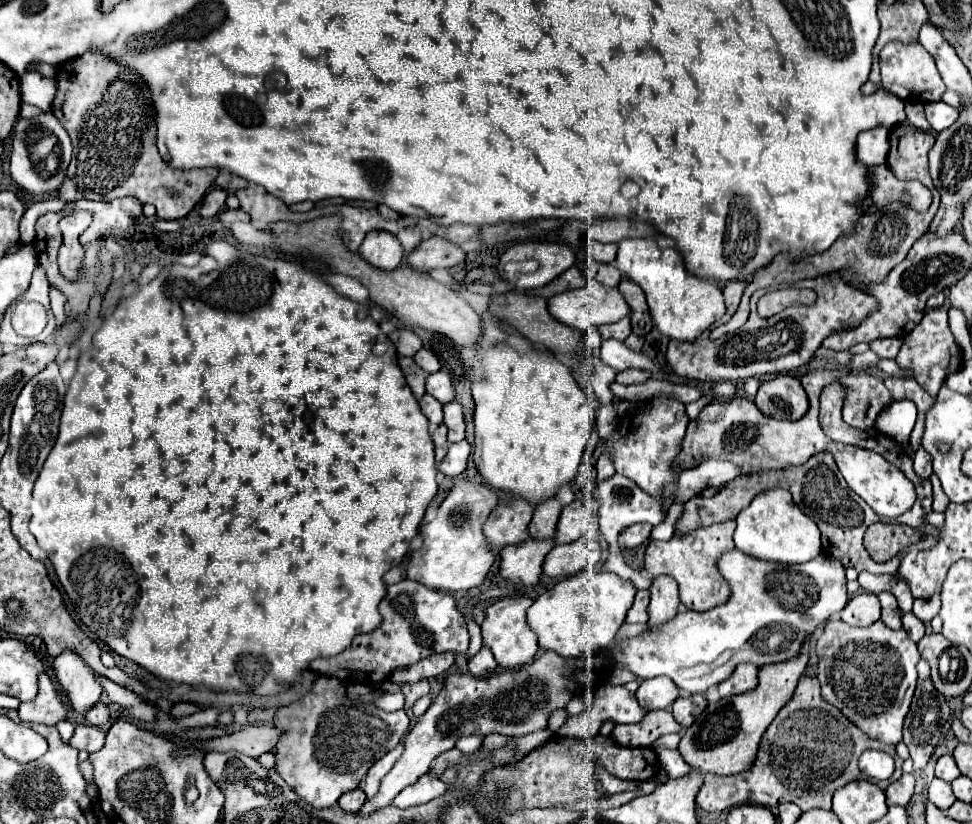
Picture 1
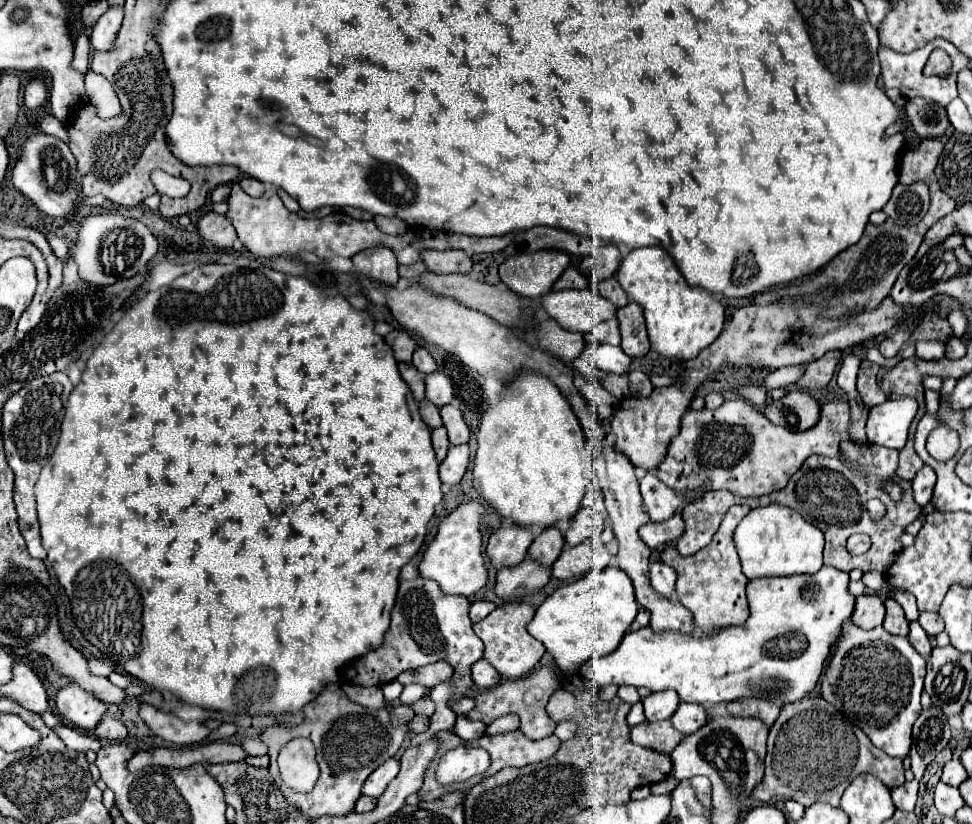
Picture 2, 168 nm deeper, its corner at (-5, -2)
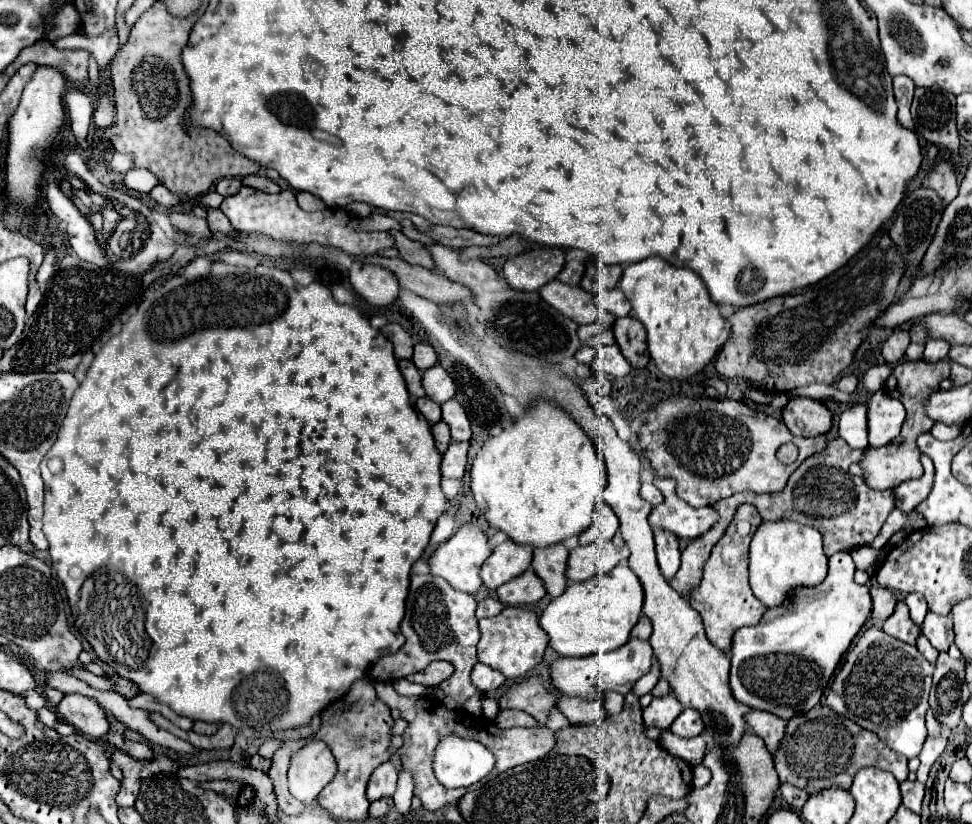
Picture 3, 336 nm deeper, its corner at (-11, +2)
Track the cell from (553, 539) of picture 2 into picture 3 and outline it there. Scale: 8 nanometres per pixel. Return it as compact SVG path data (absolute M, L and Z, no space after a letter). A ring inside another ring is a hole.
M555 544L551 548L537 548L533 556L533 570L543 580L543 586L551 598L563 594L567 586L567 548L563 544Z

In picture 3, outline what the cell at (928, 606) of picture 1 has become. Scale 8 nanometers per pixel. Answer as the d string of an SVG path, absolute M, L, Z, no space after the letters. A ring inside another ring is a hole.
M933 612L927 614L925 622L921 624L921 632L925 638L929 638L929 642L939 650L939 652L947 652L949 646L955 640L953 634L953 622L949 616L937 616Z

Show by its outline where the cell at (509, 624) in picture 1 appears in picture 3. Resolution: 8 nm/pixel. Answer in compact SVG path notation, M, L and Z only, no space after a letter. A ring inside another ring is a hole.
M503 608L501 614L493 618L479 620L481 640L477 644L477 658L481 664L499 670L505 678L523 678L529 670L533 670L541 660L547 648L549 636L539 626L535 612L527 608Z

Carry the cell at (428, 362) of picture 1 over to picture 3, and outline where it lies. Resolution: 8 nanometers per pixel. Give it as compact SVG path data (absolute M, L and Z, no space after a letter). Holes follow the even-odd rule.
M415 344L413 352L413 364L417 364L419 370L427 370L437 362L437 354L429 344Z

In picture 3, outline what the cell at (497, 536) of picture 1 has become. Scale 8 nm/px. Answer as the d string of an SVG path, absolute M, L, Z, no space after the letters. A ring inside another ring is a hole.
M505 540L493 550L493 554L485 560L481 568L483 586L487 590L499 588L501 584L523 574L531 566L531 560L533 560L533 548Z

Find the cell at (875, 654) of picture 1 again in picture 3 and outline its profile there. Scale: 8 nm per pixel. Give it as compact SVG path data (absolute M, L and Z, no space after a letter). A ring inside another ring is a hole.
M871 626L863 632L863 636L857 640L857 644L849 650L845 662L837 670L837 676L827 692L827 706L833 712L837 712L839 716L853 720L861 728L875 732L895 752L899 752L907 758L915 758L915 756L919 756L923 742L927 738L925 712L929 708L927 698L929 698L929 690L931 690L931 676L933 676L933 664L929 664L915 646L909 646L909 644L885 634L883 628L879 628L879 626Z

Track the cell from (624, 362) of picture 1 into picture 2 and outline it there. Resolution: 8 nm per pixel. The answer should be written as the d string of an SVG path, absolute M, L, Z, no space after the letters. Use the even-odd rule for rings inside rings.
M599 344L595 350L595 366L603 372L615 372L615 374L625 374L629 370L629 356L619 348L611 344Z

